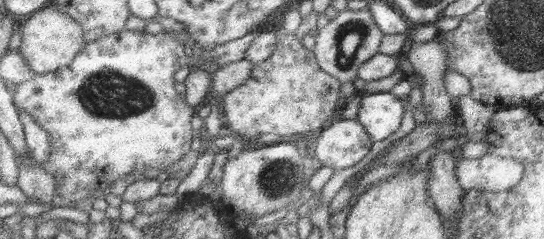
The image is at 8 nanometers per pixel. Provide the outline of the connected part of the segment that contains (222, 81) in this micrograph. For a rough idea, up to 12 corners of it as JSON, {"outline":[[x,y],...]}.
{"outline":[[246,58],[214,69],[221,97],[254,75],[256,62]]}

